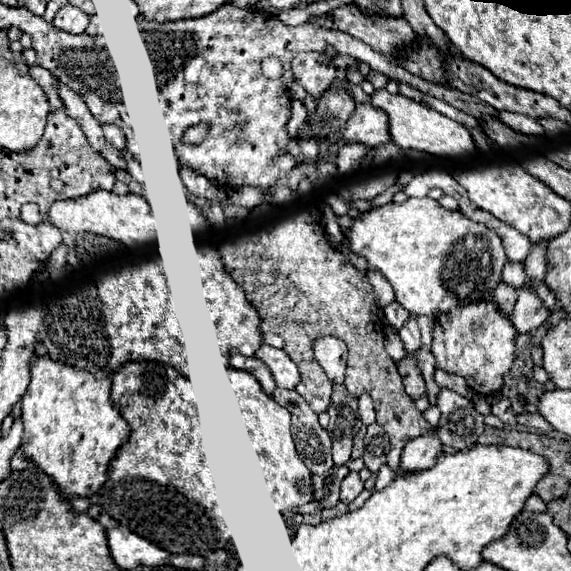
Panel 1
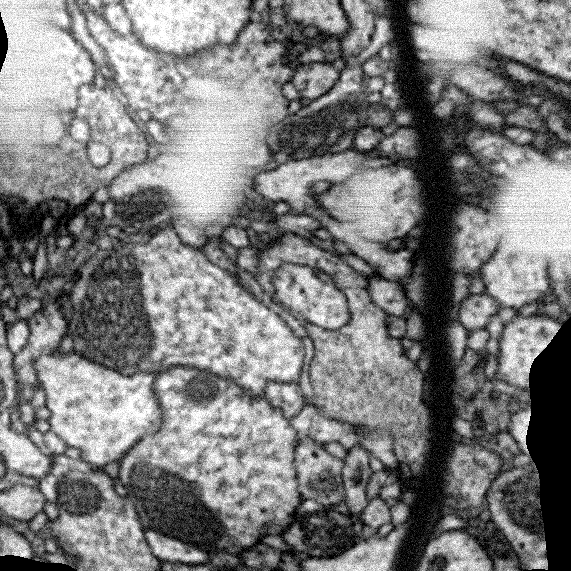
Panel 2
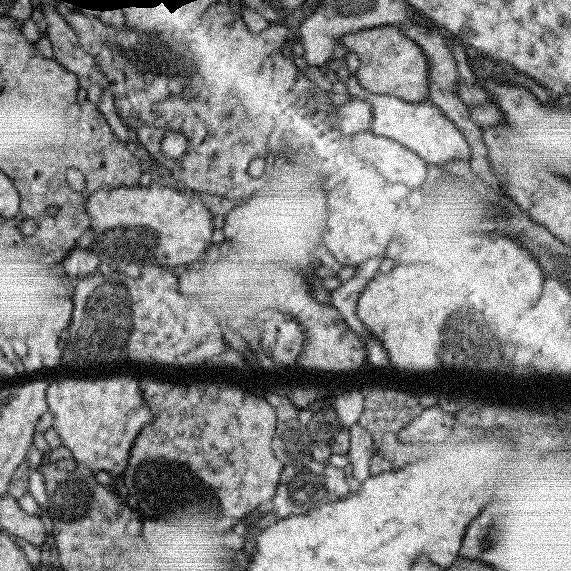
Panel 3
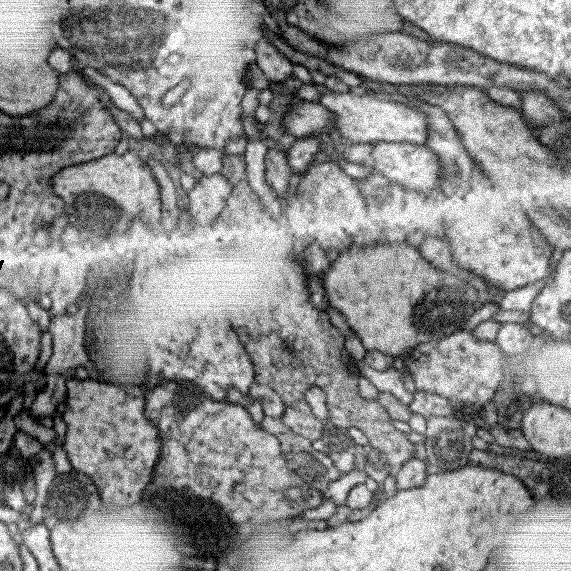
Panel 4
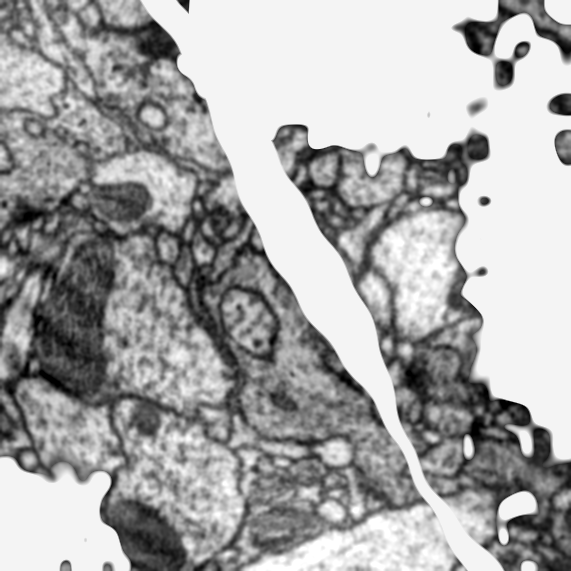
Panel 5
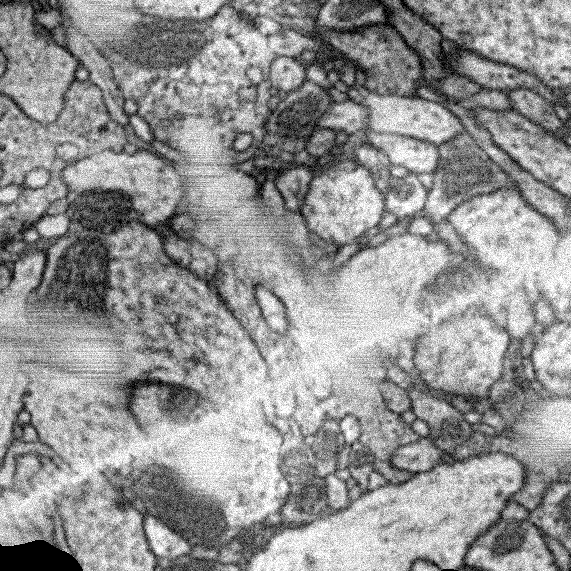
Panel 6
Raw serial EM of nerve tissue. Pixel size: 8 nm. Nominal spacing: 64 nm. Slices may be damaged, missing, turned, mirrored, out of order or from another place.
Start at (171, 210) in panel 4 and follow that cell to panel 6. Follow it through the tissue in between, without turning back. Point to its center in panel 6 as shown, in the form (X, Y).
(182, 225)

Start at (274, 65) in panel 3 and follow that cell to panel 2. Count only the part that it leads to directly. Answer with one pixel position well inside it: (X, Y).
(314, 79)

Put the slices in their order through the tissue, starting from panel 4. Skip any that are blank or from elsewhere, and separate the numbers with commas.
4, 1, 6, 3, 5, 2

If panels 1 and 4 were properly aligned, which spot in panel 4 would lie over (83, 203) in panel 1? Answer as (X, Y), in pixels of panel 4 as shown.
(89, 166)

